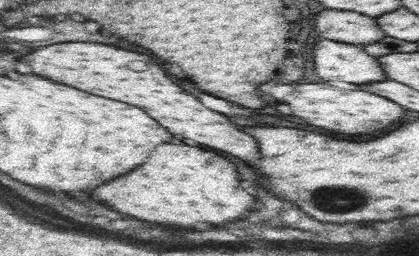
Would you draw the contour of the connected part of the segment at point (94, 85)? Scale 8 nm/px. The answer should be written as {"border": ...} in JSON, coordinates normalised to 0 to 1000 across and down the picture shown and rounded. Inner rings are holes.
{"border":[[[162,160],[148,176],[86,176],[64,211],[45,215],[38,230],[67,238],[81,293],[110,301],[129,324],[148,324],[215,371],[253,379],[267,395],[291,395],[305,410],[325,410],[344,426],[358,457],[368,457],[387,496],[396,496],[411,527],[434,527],[444,543],[468,551],[473,566],[492,566],[511,590],[568,613],[587,629],[597,652],[616,637],[616,566],[597,527],[582,527],[563,488],[554,488],[535,449],[501,449],[501,434],[468,395],[458,371],[430,363],[425,332],[391,301],[387,270],[353,215],[329,215],[315,199],[277,191],[267,176],[239,168],[186,168]]]}

